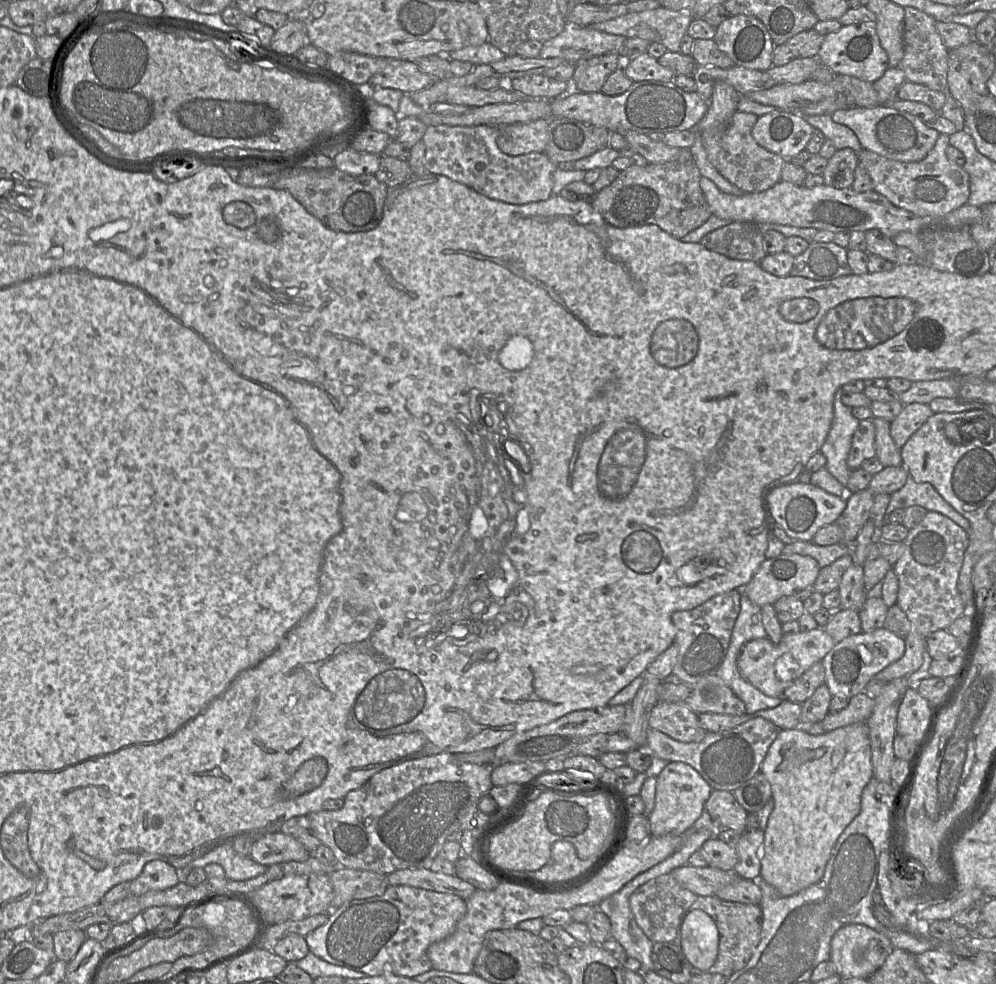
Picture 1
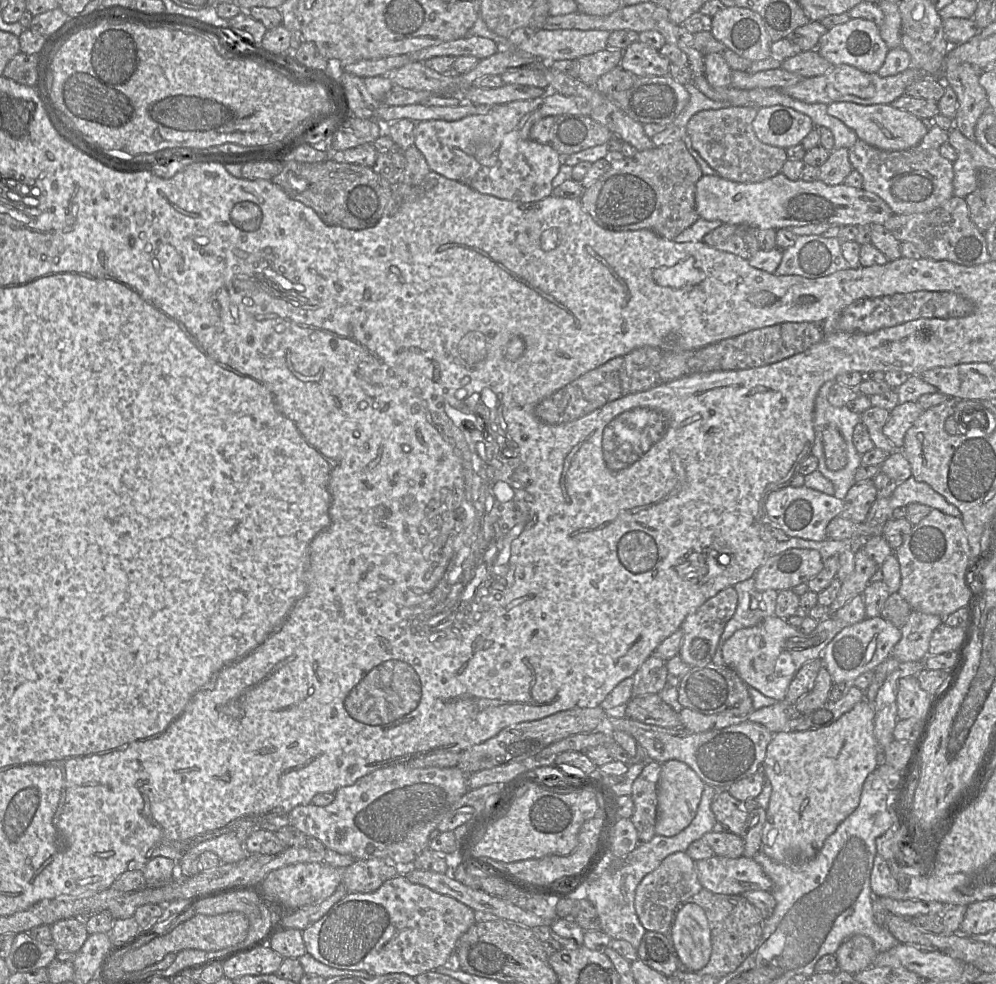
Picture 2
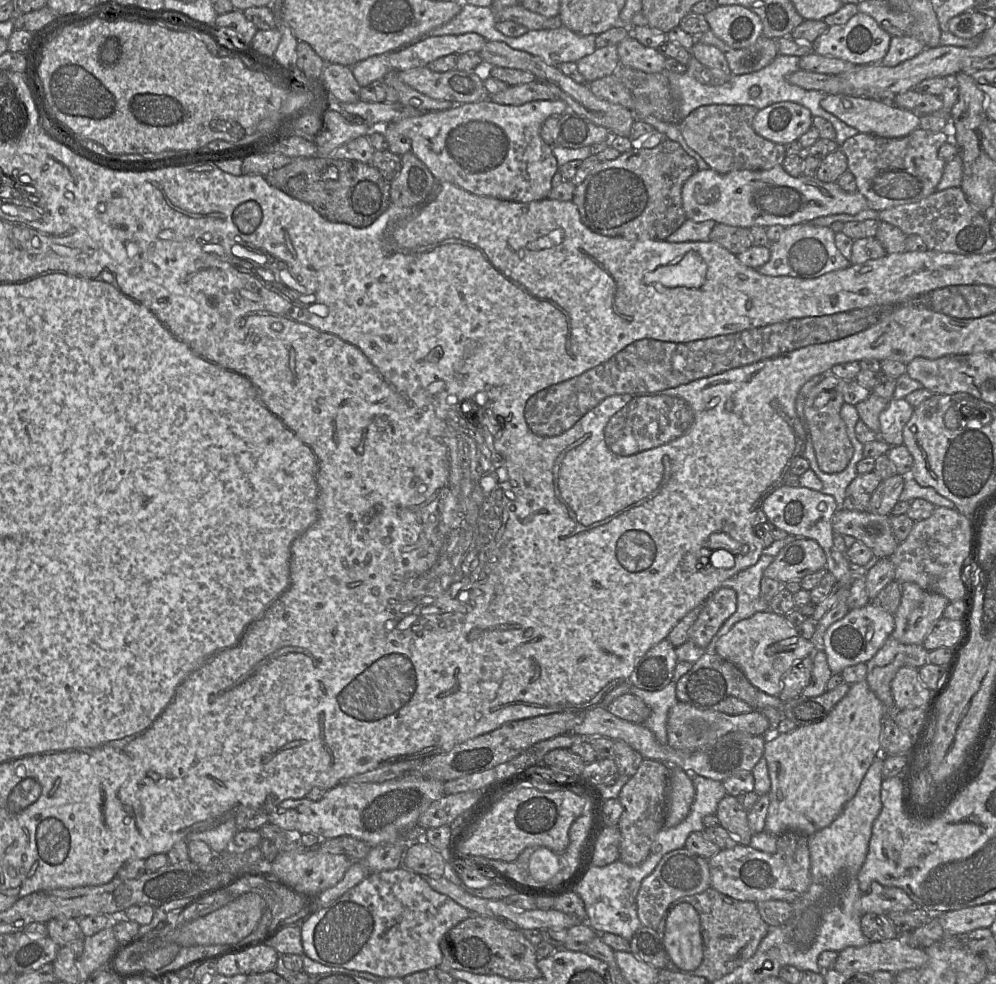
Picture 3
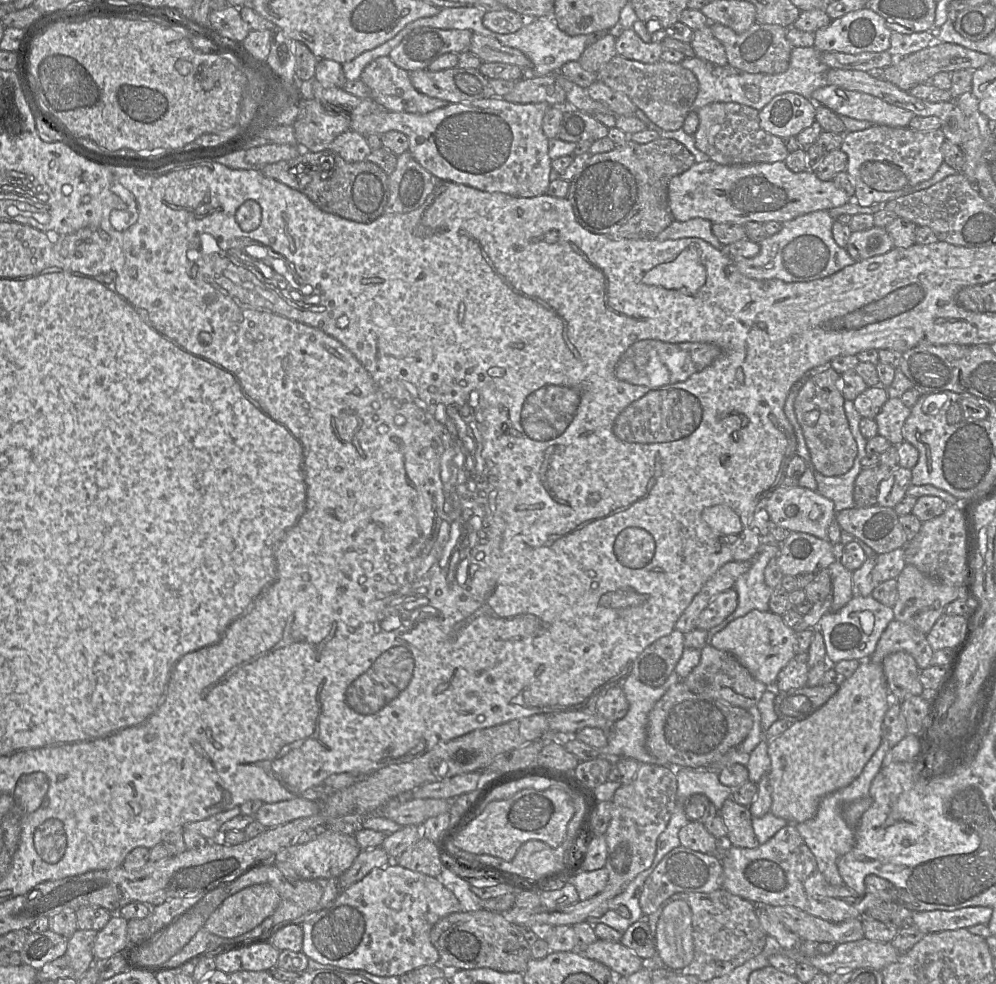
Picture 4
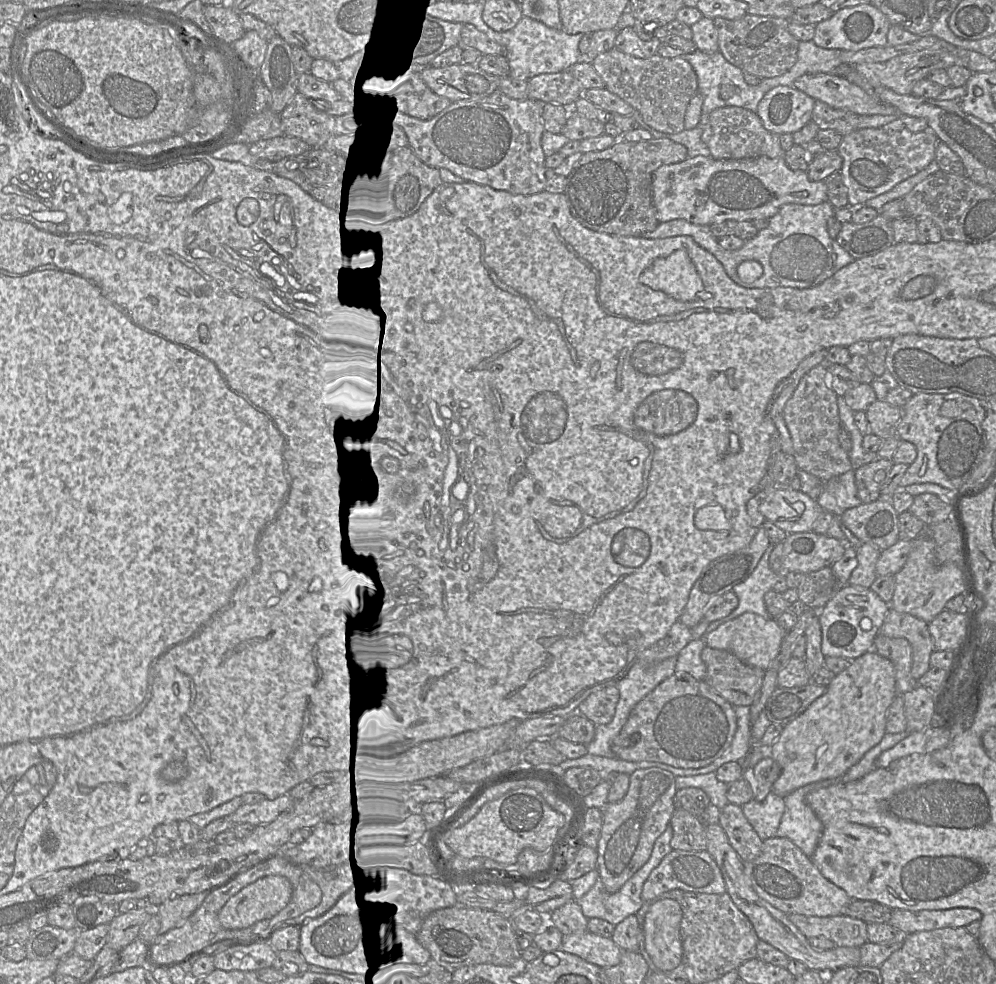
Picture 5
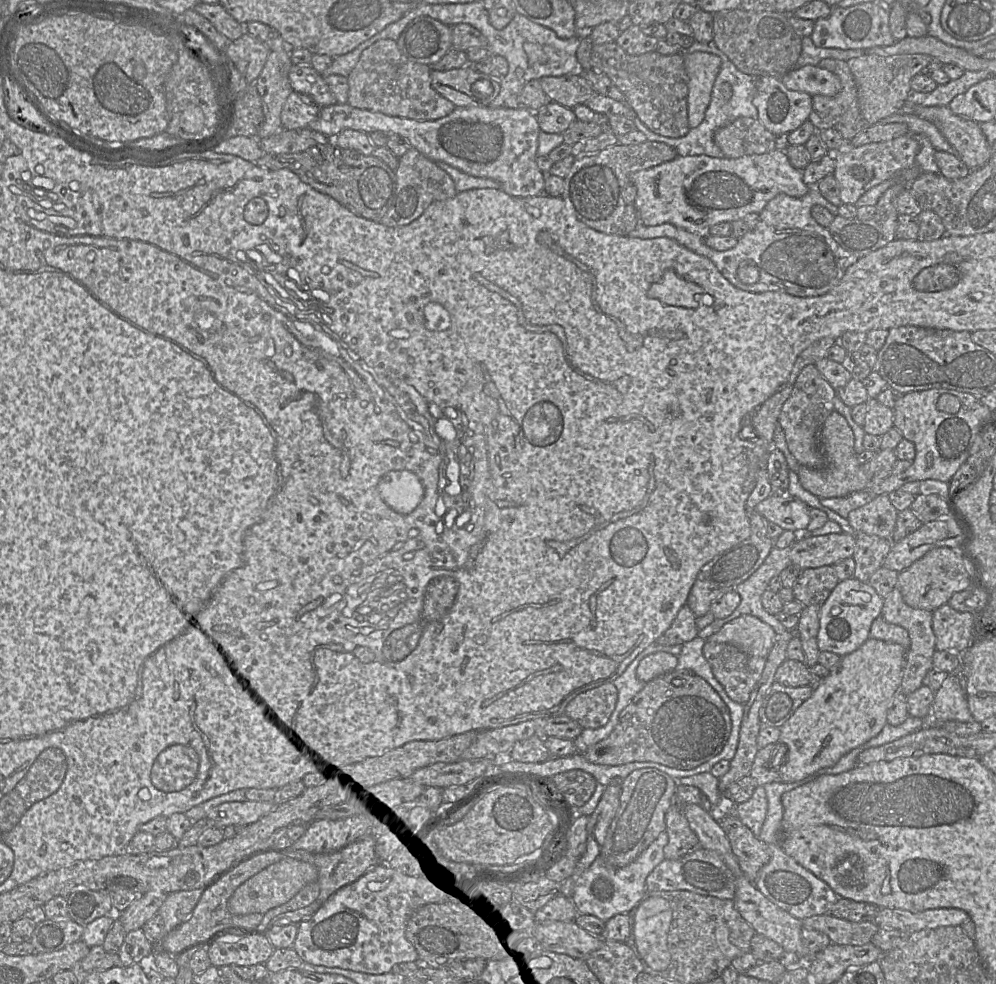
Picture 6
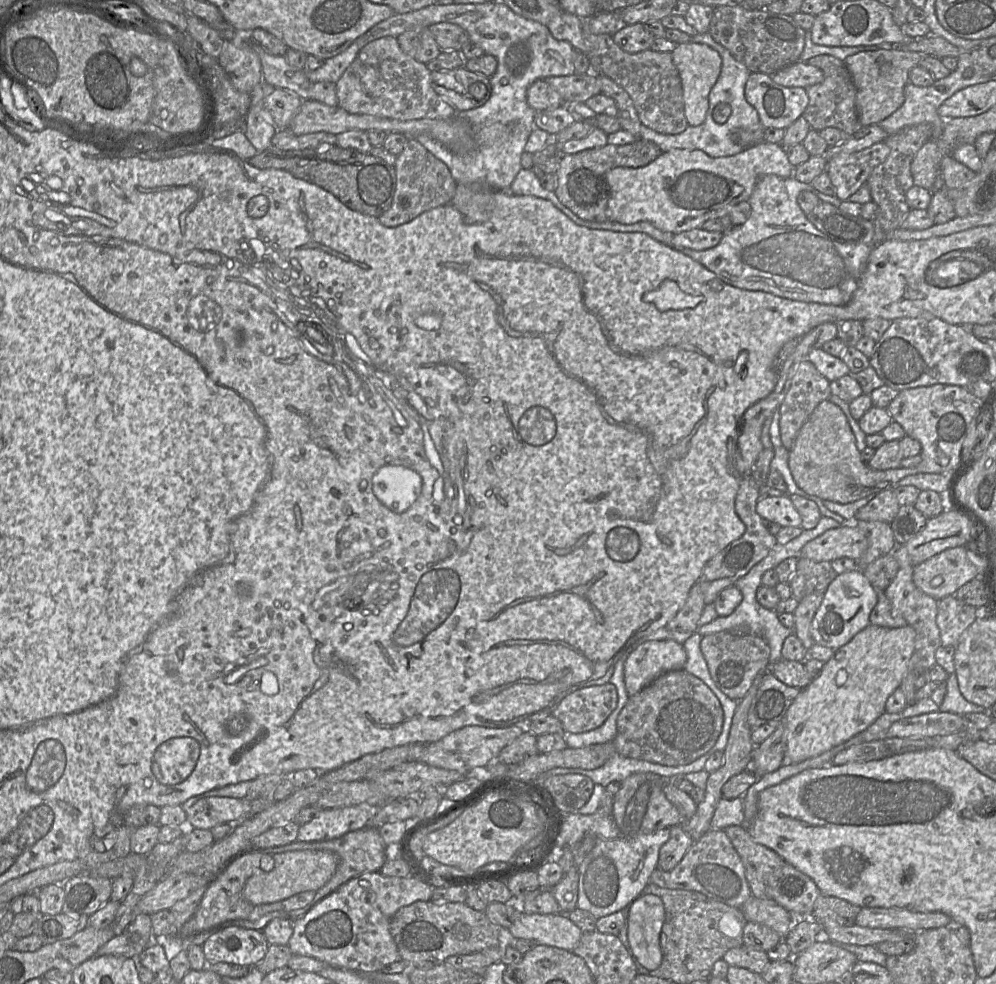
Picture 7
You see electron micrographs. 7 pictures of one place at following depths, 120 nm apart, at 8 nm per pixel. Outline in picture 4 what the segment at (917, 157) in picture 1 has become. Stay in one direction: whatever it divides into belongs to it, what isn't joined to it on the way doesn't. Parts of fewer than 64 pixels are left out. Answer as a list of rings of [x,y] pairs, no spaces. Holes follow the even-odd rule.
[[[829,84],[816,89],[811,100],[839,116],[869,121],[874,125],[906,128],[915,116],[911,111],[889,104],[875,96]]]

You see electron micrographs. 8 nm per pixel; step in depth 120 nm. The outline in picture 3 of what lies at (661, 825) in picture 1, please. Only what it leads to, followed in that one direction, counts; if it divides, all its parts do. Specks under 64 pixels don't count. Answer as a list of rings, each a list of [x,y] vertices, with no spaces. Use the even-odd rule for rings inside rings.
[[[678,766],[669,767],[667,787],[667,809],[664,827],[680,824],[689,814],[695,799],[695,788],[688,774]]]

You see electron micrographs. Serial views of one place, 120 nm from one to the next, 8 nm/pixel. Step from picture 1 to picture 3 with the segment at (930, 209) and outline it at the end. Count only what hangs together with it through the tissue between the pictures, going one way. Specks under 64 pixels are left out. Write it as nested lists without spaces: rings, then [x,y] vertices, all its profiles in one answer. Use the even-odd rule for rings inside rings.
[[[918,128],[910,134],[900,138],[886,138],[867,133],[858,133],[848,138],[840,150],[847,157],[848,171],[851,172],[857,184],[857,192],[867,200],[868,208],[877,211],[893,208],[896,206],[919,202],[937,191],[946,161],[938,155],[939,148],[950,139],[948,131],[932,132]]]

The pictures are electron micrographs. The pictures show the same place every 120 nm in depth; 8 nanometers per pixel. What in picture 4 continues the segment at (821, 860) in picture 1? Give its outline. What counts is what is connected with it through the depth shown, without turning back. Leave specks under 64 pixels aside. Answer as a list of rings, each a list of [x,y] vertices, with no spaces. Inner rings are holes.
[[[869,659],[860,661],[861,663],[857,670],[850,677],[841,680],[838,691],[814,714],[805,720],[793,723],[780,736],[768,740],[768,754],[771,759],[770,779],[772,783],[772,805],[770,812],[776,817],[787,820],[789,824],[798,824],[813,818],[817,813],[821,800],[825,796],[851,784],[860,775],[882,742],[882,724],[886,711],[891,705],[891,696],[887,688],[883,666]]]

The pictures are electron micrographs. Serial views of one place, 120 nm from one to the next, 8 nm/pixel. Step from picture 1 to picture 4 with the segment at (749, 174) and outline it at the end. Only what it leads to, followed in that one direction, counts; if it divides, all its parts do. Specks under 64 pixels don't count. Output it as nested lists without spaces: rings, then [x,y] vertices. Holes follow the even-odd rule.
[[[711,103],[697,110],[699,125],[693,134],[696,147],[705,153],[710,160],[721,165],[750,165],[757,163],[784,162],[789,152],[784,146],[783,139],[769,134],[760,126],[759,111],[734,103]]]

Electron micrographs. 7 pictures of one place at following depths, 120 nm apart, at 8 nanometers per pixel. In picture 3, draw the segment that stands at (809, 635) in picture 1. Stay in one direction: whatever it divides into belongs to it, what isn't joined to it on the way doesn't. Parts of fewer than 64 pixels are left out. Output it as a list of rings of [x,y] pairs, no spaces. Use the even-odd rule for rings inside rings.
[[[843,595],[817,621],[814,640],[802,638],[783,615],[778,615],[770,610],[758,612],[750,618],[737,622],[723,635],[716,643],[716,654],[737,666],[759,691],[779,697],[781,680],[784,675],[796,662],[812,656],[829,626],[842,619],[848,612],[847,595]]]

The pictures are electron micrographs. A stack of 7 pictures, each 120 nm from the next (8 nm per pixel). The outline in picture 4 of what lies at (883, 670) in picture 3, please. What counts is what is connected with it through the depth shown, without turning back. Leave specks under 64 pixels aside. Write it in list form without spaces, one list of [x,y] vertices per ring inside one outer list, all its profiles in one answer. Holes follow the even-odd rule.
[[[893,619],[882,633],[876,645],[876,649],[869,660],[874,663],[882,664],[886,656],[895,652],[904,651],[915,659],[920,670],[928,668],[931,666],[931,659],[934,651],[930,646],[926,635],[927,634],[916,630],[908,624]]]

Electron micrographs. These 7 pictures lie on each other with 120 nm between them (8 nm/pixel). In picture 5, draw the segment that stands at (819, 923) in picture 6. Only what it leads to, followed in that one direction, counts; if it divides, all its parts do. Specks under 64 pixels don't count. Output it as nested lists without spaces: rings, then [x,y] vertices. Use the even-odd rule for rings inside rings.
[[[789,914],[789,919],[807,938],[823,936],[832,940],[837,947],[860,947],[868,941],[867,923],[846,915],[818,917]]]

